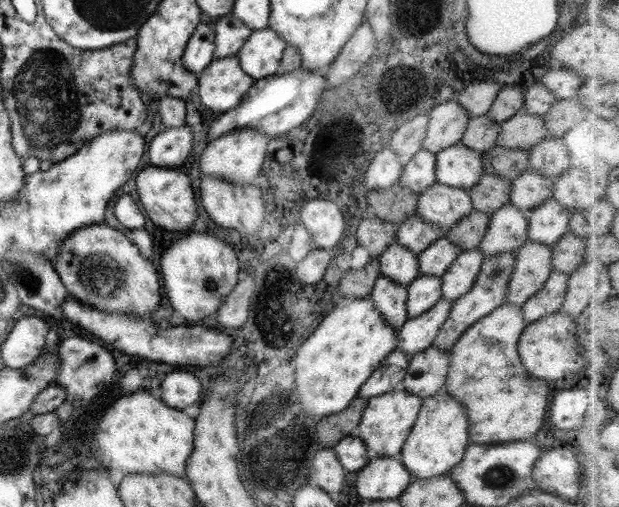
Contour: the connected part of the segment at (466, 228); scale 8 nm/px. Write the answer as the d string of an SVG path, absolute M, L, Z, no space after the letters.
M470 210L464 218L460 218L456 224L450 226L445 238L454 243L459 252L477 248L481 238L486 232L489 223L489 215L478 210Z

